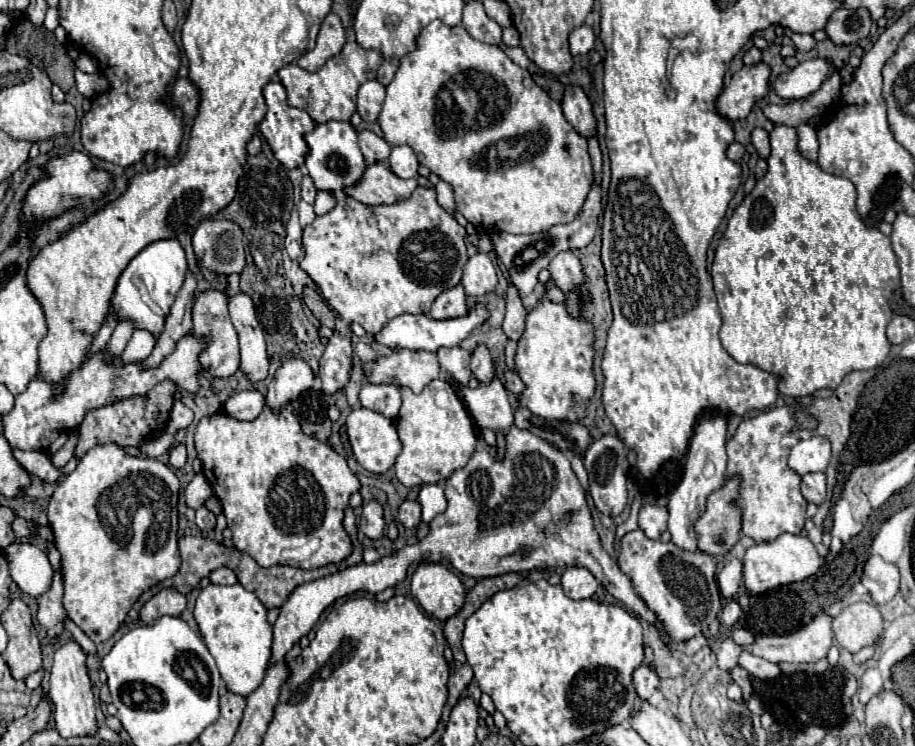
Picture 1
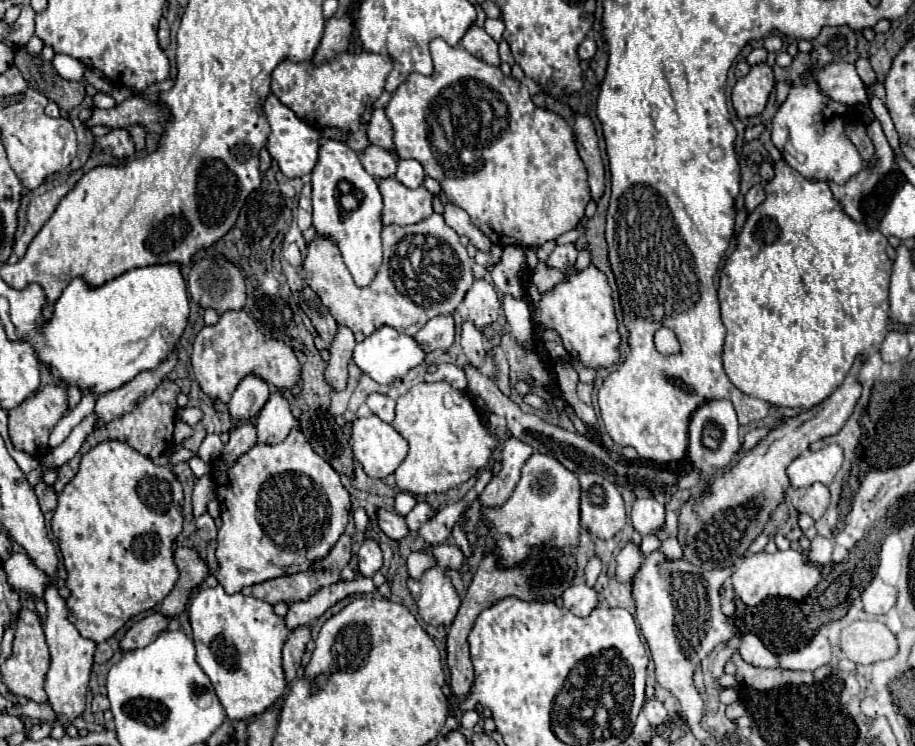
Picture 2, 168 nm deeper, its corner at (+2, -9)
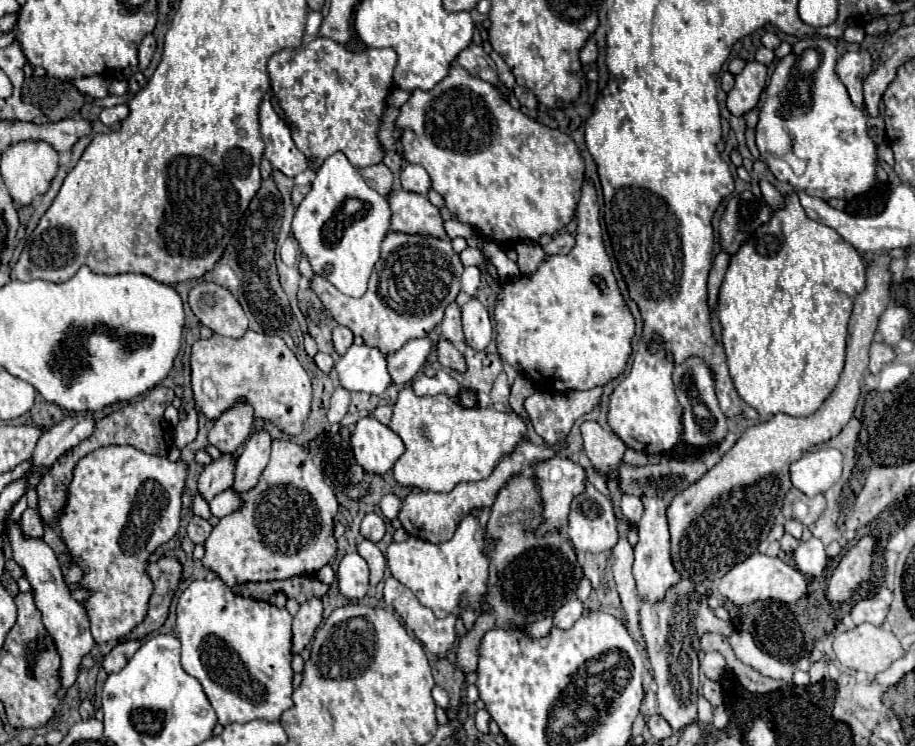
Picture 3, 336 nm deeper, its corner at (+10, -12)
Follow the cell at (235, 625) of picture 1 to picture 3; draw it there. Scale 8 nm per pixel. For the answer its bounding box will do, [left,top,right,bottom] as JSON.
[176,579,292,725]

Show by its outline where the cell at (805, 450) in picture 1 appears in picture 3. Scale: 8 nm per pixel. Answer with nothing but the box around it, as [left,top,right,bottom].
[790,449,842,497]

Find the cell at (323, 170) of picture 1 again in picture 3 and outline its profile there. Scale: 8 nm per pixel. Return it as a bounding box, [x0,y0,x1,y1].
[292,153,390,297]

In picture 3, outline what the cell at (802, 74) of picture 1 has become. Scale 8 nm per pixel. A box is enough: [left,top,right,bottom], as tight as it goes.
[836,53,872,109]

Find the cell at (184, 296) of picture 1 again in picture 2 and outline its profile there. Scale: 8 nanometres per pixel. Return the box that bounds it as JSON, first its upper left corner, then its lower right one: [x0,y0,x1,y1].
[94,352,176,426]

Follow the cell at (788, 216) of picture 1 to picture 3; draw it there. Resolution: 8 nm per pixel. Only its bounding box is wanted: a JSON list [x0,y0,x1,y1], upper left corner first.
[718,191,866,417]

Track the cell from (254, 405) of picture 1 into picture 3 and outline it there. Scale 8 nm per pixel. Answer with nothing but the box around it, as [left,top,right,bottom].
[198,453,236,501]

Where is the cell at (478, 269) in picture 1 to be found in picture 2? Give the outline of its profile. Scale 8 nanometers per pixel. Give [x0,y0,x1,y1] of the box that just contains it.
[464,280,500,330]

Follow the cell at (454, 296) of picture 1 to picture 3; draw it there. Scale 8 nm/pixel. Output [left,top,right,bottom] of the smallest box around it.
[388,337,432,385]

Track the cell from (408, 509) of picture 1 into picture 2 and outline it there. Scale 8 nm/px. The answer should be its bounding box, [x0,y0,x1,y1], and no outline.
[376,508,408,540]

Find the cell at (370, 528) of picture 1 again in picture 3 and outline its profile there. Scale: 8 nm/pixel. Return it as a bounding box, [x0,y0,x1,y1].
[336,553,368,599]

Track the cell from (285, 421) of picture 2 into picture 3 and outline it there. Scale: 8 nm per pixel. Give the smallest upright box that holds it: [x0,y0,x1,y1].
[232,429,272,491]

